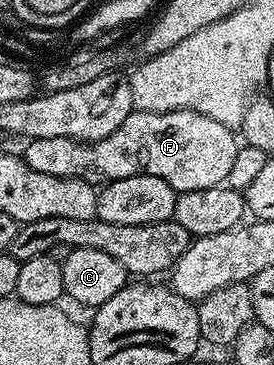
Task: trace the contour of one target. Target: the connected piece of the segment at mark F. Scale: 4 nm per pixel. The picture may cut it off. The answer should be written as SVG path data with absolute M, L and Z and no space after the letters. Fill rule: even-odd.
M133 110L132 115L126 117L120 128L100 143L85 145L75 139L33 139L25 146L28 148L22 151L22 158L30 165L30 169L34 169L39 175L52 175L55 179L71 179L81 175L93 185L103 185L114 179L149 175L162 177L162 181L166 181L166 185L170 185L178 193L205 191L228 182L228 174L234 166L238 146L238 139L232 135L235 135L233 128L193 111L167 111L163 115Z

